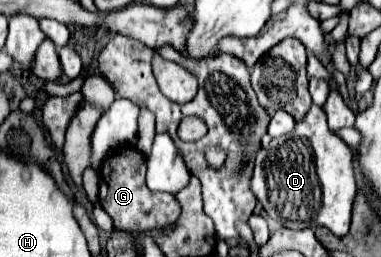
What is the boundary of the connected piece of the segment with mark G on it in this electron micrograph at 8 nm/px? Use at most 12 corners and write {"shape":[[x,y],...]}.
{"shape":[[119,149],[98,171],[115,229],[173,225],[175,195],[146,185],[146,157]]}

